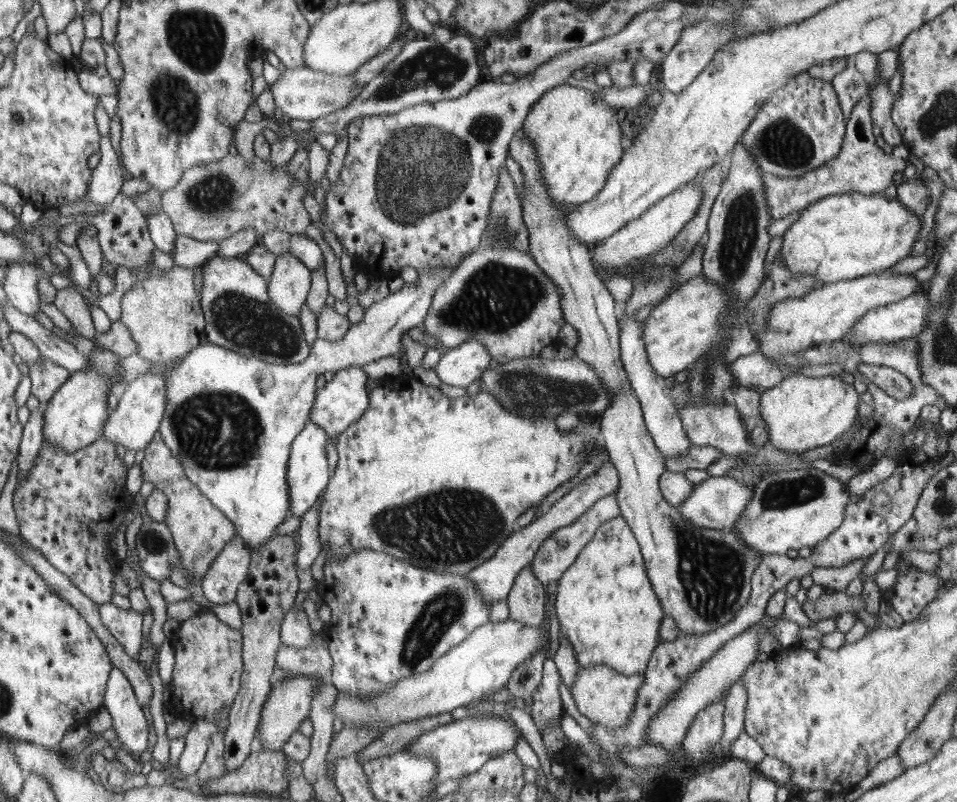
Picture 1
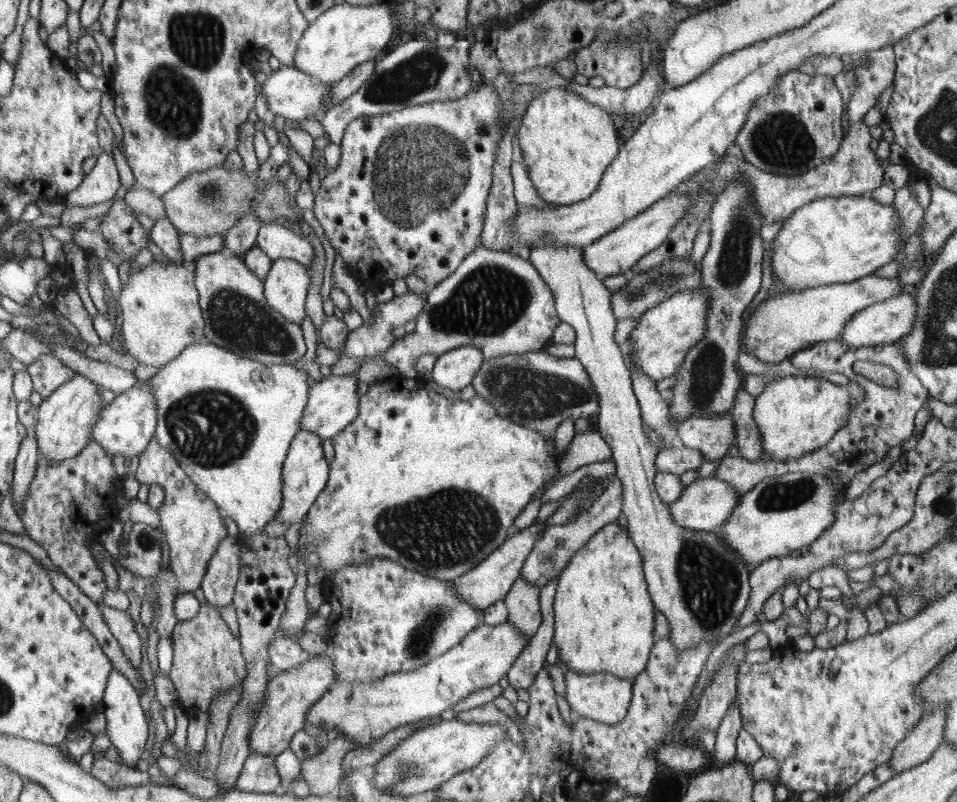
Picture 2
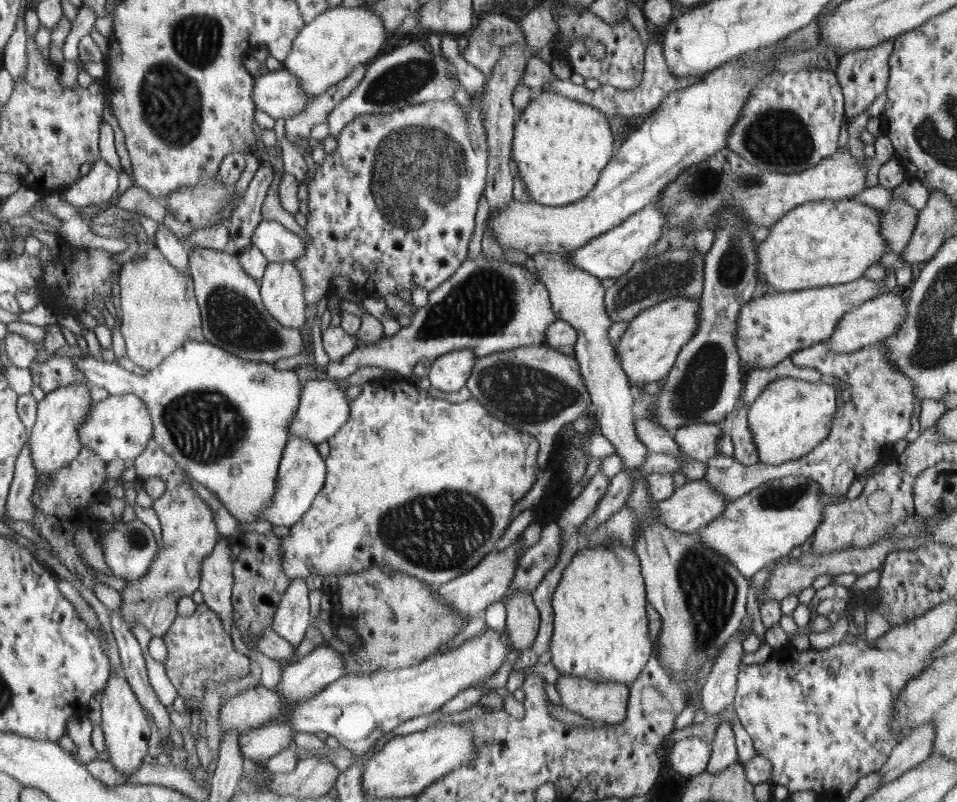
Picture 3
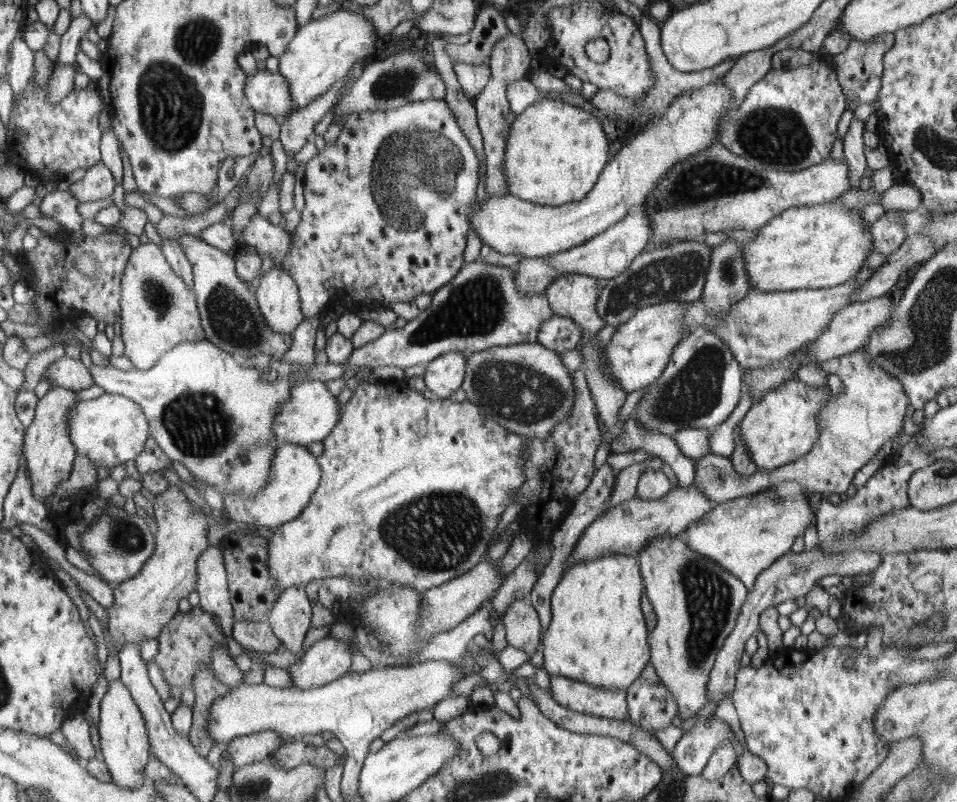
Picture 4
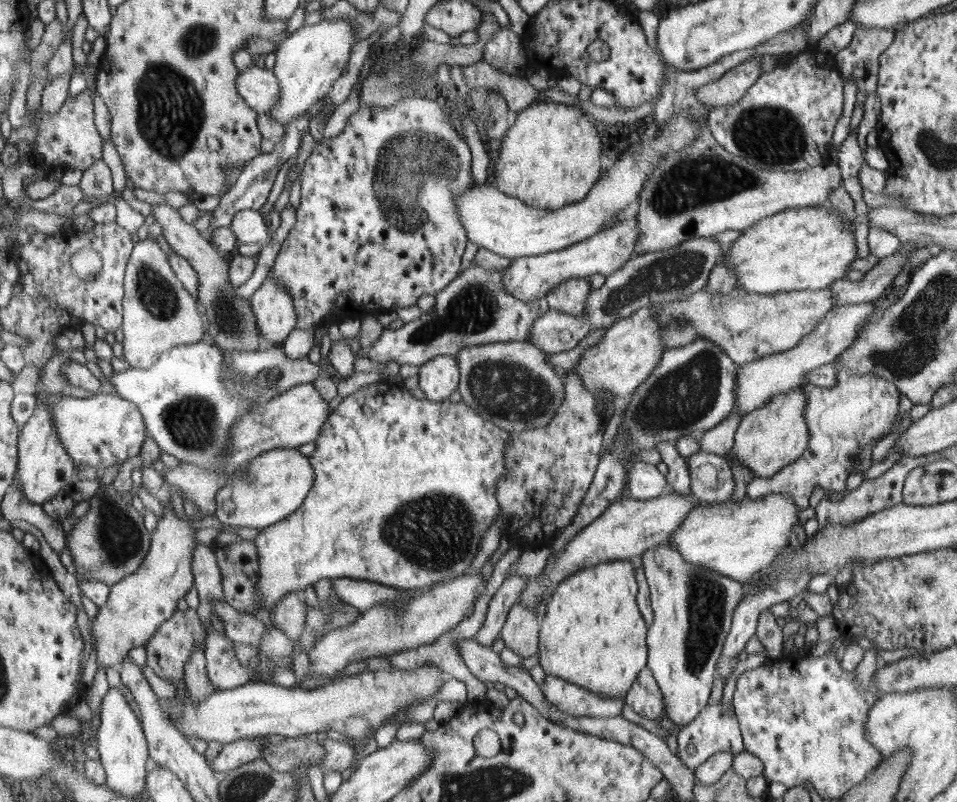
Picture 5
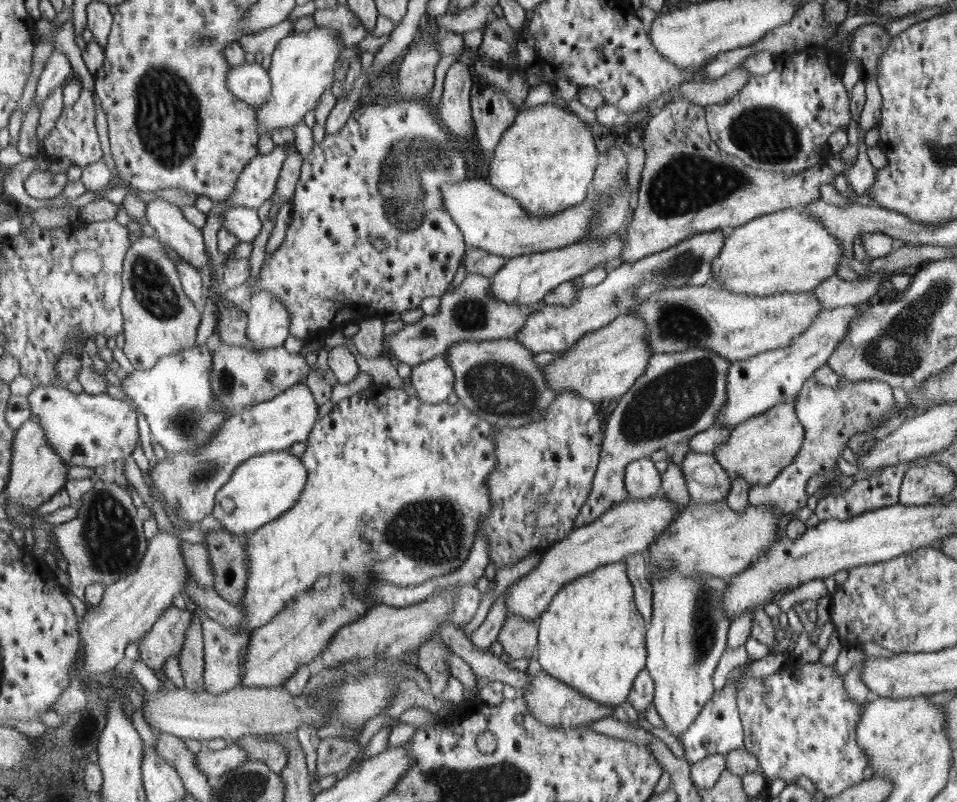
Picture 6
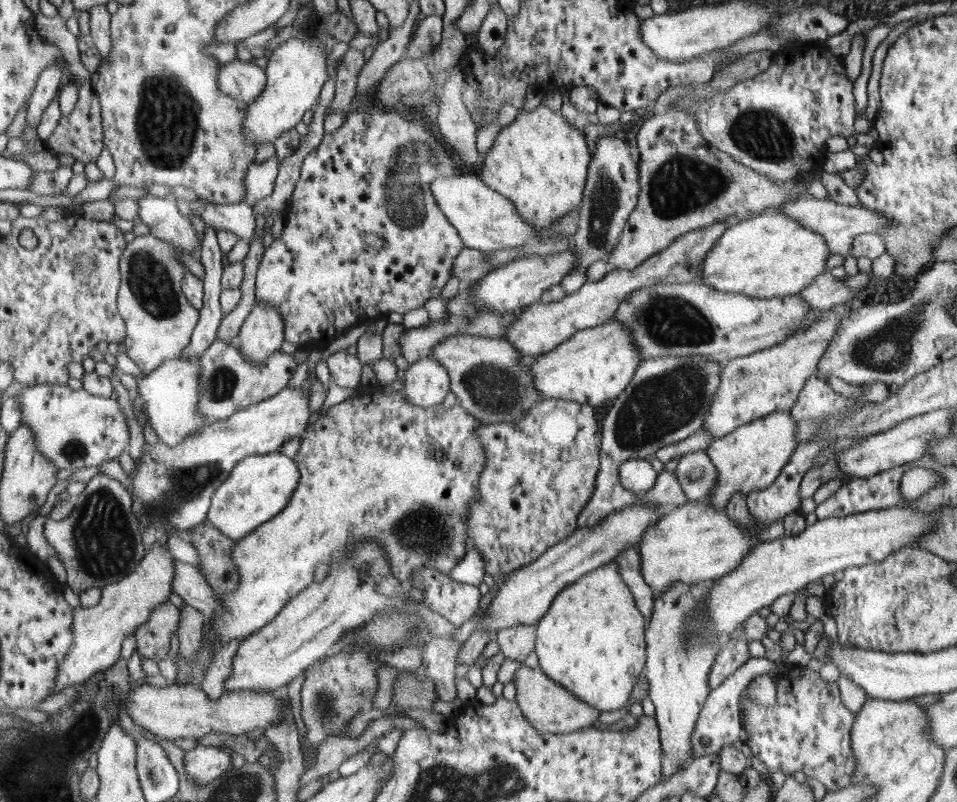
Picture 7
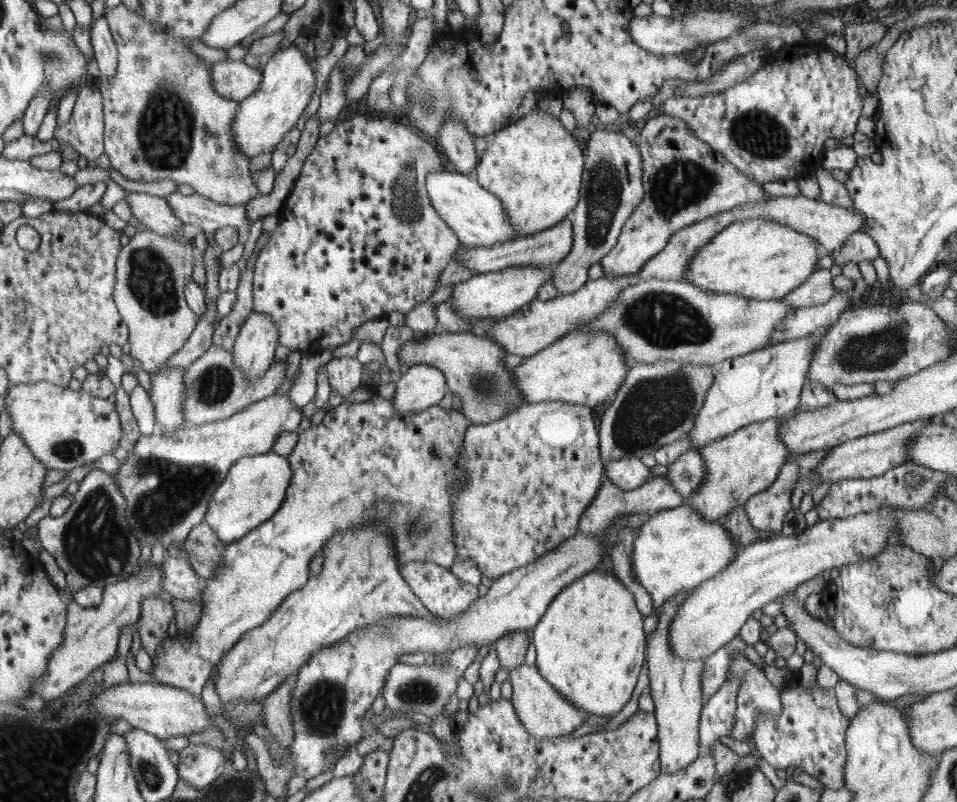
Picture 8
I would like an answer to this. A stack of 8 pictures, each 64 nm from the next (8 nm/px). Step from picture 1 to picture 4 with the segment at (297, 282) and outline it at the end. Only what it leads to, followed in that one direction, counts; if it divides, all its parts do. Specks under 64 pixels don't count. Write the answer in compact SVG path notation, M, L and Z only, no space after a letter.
M278 265L260 278L255 292L260 314L274 334L291 334L305 318L296 282L284 267Z

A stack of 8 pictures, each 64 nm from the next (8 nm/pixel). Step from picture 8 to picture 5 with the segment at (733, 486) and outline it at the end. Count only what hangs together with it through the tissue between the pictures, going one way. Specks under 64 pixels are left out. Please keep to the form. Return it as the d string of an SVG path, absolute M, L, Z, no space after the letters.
M802 385L786 394L775 394L770 402L761 409L754 410L741 418L735 432L735 441L729 454L725 454L730 466L741 462L746 465L754 477L770 478L786 465L792 464L807 450L810 431L804 418L804 407L808 399Z

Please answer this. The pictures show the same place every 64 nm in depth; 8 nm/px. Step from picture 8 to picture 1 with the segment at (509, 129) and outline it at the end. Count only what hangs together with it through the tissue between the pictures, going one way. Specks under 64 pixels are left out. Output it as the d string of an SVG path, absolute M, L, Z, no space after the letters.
M558 85L543 94L530 109L522 131L535 144L543 181L549 188L549 197L558 203L580 205L596 198L605 188L611 170L617 166L625 154L620 146L622 130L620 130L614 108L602 99L597 99L592 91L572 85Z

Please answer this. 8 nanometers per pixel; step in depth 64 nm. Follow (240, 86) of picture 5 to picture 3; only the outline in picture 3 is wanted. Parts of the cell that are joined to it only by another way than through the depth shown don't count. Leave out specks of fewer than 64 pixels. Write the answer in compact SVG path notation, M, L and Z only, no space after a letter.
M288 70L268 72L257 78L254 99L259 109L275 119L292 118L305 112L311 99L301 87L299 78Z

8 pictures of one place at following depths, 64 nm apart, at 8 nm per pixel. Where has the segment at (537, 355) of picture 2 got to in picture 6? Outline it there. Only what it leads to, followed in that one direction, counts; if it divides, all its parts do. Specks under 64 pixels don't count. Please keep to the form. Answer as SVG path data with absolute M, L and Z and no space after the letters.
M514 339L460 341L444 356L455 370L454 392L459 401L495 428L520 428L539 420L560 395L549 387L545 372L534 362L534 353Z

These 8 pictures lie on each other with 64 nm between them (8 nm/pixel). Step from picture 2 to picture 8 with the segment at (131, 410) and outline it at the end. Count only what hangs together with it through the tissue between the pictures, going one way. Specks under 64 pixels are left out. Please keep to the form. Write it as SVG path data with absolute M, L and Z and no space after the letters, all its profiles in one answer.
M40 381L28 384L16 384L9 387L4 400L4 410L10 414L13 432L18 433L29 446L29 449L46 466L47 470L65 470L66 472L89 464L104 454L112 454L116 446L123 444L123 430L115 404L107 399L97 398L88 391L72 390L69 387Z

